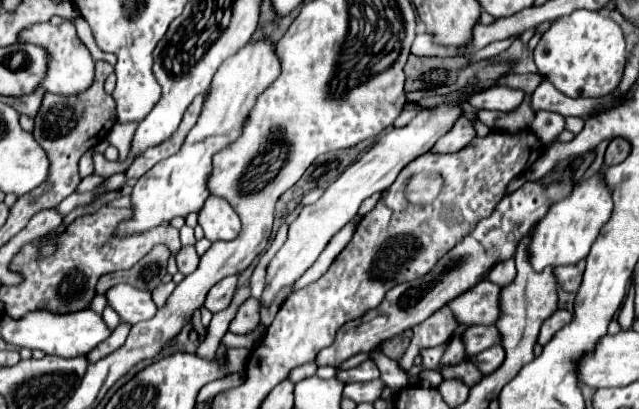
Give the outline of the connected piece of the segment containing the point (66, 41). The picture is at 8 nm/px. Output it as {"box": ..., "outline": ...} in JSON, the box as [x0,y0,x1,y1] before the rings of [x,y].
{"box":[19,23,95,95],"outline":[[[37,23],[31,27],[21,29],[19,43],[33,43],[43,47],[49,53],[49,69],[41,81],[41,87],[49,93],[57,93],[57,95],[71,95],[71,93],[81,93],[85,89],[89,89],[89,85],[93,83],[93,67],[95,61],[89,55],[87,47],[81,43],[81,39],[77,37],[75,25],[71,23],[61,23],[61,25],[51,25],[51,23]]]}

